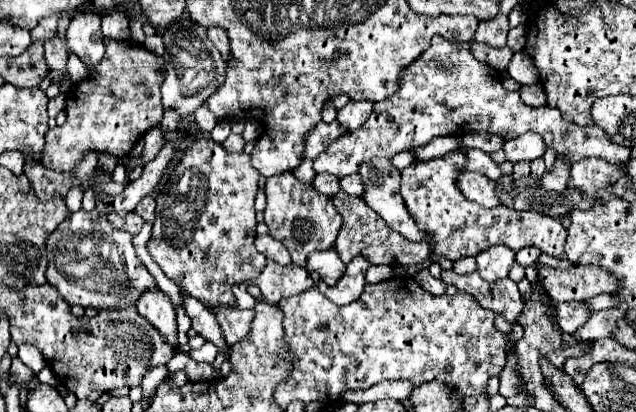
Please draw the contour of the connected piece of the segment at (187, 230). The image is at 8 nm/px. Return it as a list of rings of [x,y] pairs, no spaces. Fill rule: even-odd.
[[[202,138],[196,140],[182,156],[172,176],[156,192],[156,220],[152,228],[152,240],[148,242],[148,252],[160,270],[180,286],[180,296],[194,296],[206,308],[214,310],[218,306],[236,306],[232,286],[246,282],[248,278],[262,272],[266,258],[254,248],[256,238],[256,212],[254,198],[258,192],[260,174],[250,164],[250,156],[240,152],[232,154],[222,148],[222,144]]]

